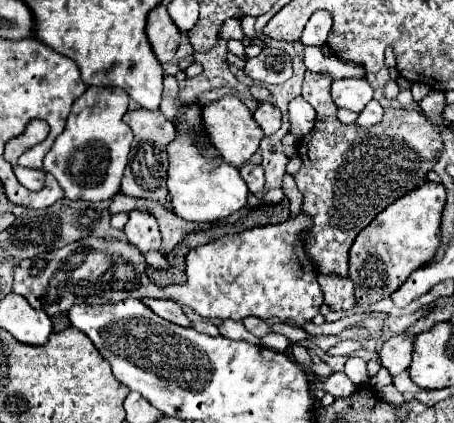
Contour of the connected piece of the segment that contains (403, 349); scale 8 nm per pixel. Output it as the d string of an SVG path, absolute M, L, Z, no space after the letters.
M403 332L403 334L391 336L379 352L381 366L387 368L389 374L393 374L393 376L405 372L411 364L413 344L415 344L415 334L405 334Z

